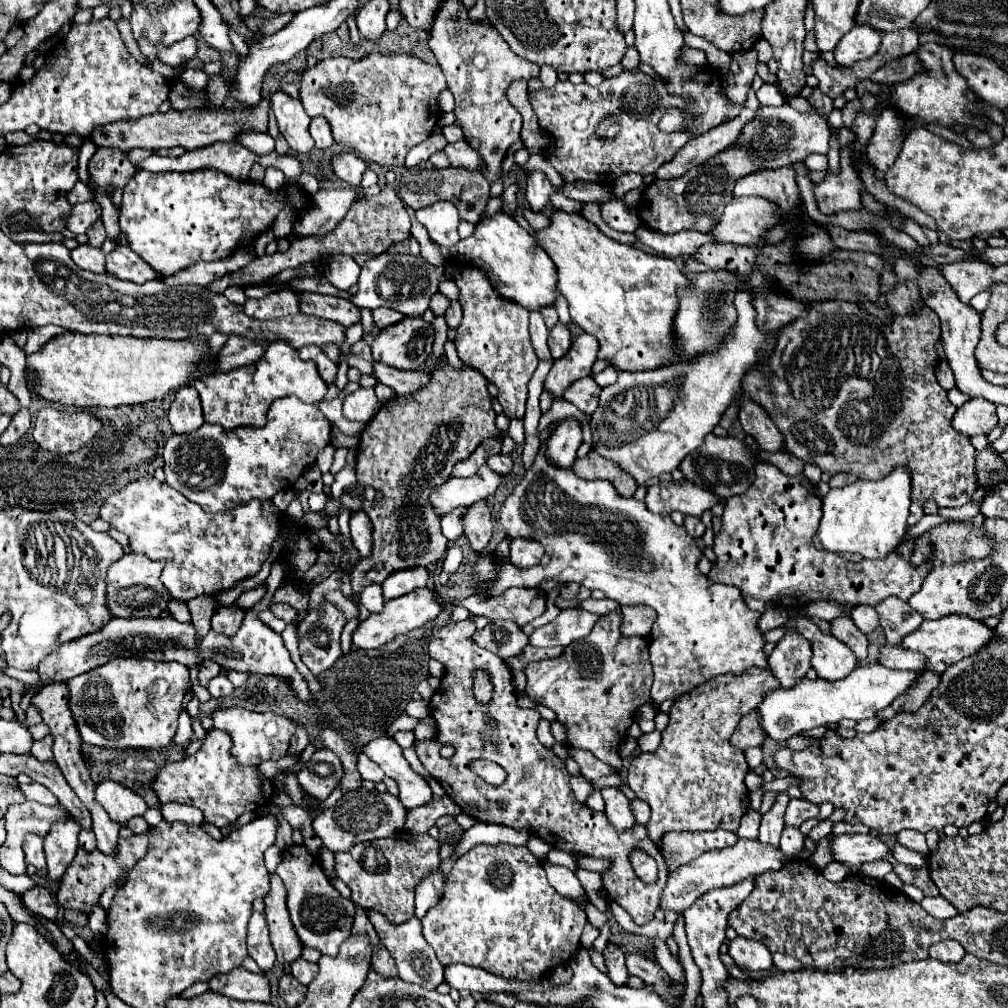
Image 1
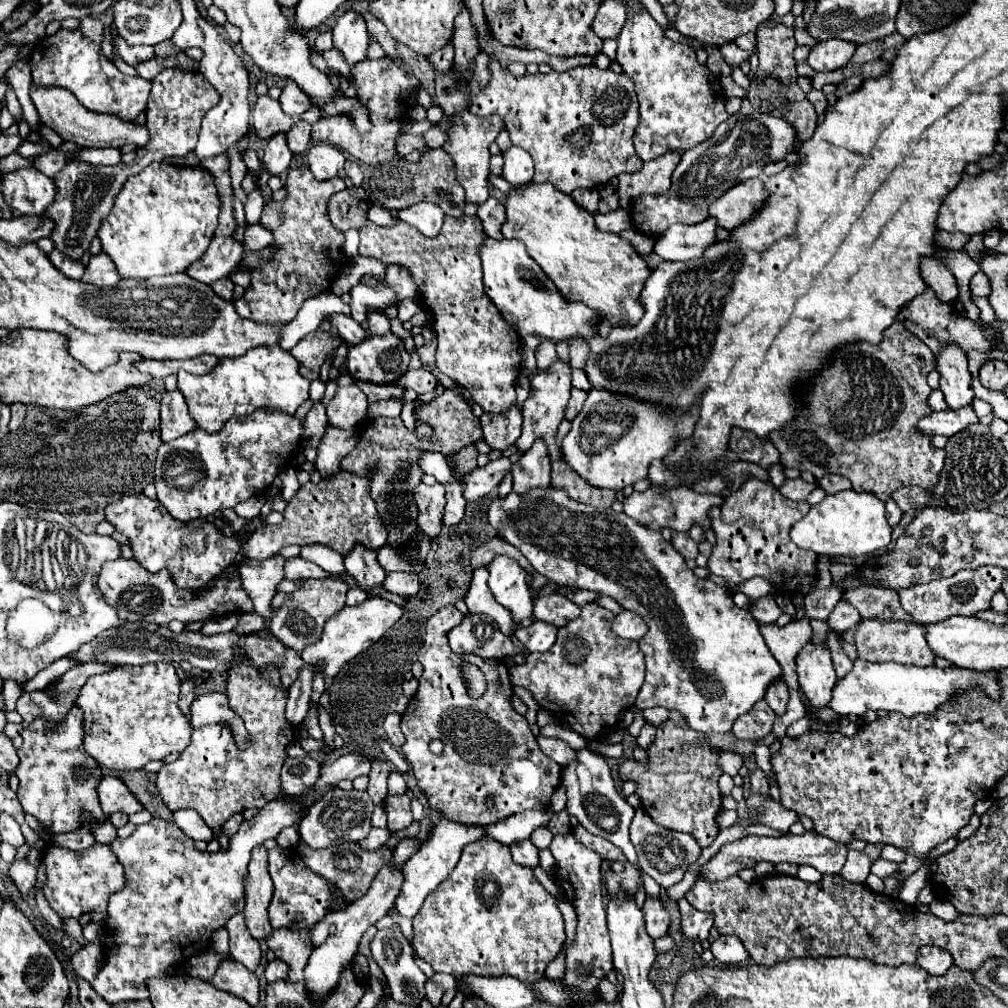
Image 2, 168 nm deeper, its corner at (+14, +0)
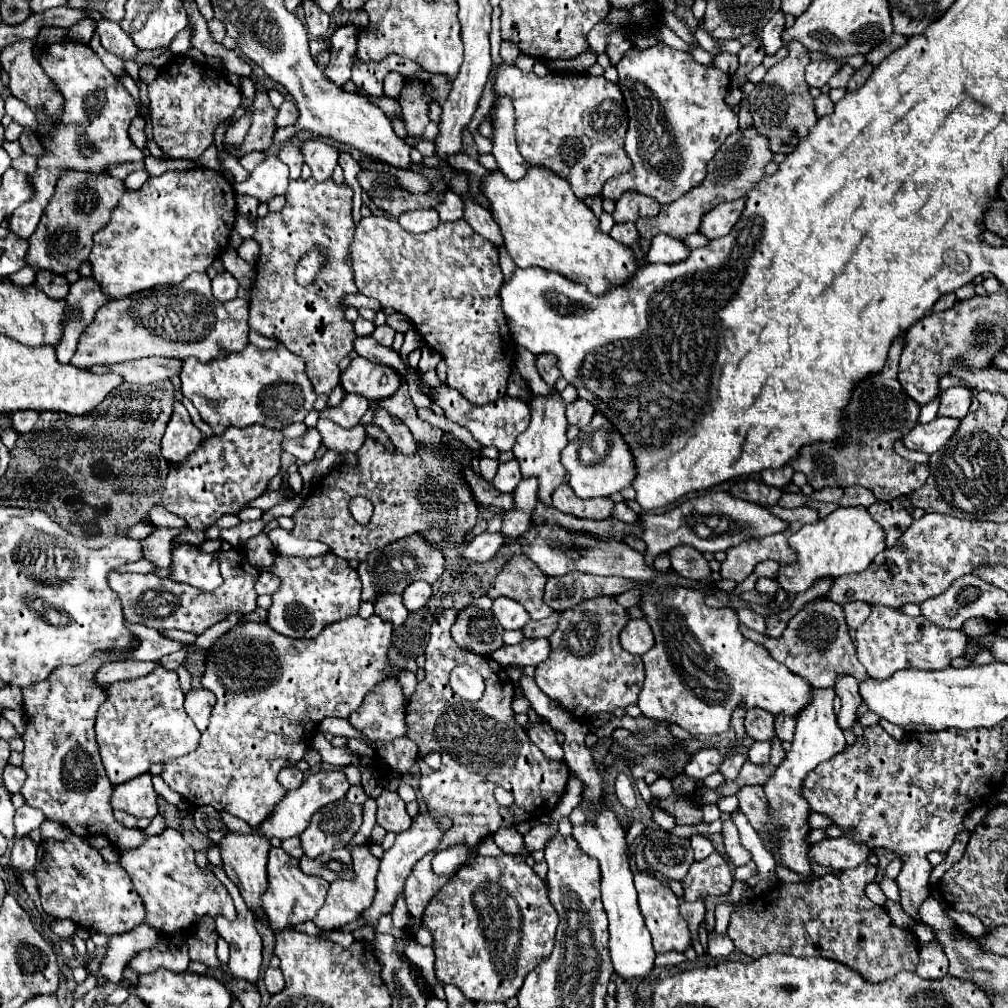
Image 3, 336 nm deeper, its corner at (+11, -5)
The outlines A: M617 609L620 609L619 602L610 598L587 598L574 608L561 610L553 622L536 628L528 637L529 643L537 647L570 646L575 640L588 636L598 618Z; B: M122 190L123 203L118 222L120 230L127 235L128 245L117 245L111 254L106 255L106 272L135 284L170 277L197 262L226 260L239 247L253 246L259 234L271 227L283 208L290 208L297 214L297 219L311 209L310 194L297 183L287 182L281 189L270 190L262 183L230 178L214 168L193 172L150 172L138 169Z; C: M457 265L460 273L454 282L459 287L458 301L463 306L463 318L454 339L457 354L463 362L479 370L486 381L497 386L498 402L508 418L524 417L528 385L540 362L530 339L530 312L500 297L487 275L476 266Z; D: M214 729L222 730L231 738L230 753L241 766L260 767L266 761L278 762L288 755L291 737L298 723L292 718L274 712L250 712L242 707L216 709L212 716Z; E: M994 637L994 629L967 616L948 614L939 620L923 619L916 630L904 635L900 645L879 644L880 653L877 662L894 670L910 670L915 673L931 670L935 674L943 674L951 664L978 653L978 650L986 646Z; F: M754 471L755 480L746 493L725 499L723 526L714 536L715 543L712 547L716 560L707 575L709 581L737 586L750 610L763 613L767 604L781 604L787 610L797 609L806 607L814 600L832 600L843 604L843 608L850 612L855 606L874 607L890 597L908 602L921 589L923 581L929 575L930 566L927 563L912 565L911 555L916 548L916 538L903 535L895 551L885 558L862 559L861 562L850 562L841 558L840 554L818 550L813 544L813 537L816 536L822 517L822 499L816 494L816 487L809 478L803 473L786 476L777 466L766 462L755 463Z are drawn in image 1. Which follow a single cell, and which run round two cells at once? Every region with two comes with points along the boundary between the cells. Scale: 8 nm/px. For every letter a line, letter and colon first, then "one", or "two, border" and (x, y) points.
A: two, border (576, 607), (582, 607), (600, 616)
B: two, border (128, 244), (128, 247), (135, 251), (160, 276)
C: one
D: one
E: two, border (900, 645), (922, 655), (924, 670)
F: one

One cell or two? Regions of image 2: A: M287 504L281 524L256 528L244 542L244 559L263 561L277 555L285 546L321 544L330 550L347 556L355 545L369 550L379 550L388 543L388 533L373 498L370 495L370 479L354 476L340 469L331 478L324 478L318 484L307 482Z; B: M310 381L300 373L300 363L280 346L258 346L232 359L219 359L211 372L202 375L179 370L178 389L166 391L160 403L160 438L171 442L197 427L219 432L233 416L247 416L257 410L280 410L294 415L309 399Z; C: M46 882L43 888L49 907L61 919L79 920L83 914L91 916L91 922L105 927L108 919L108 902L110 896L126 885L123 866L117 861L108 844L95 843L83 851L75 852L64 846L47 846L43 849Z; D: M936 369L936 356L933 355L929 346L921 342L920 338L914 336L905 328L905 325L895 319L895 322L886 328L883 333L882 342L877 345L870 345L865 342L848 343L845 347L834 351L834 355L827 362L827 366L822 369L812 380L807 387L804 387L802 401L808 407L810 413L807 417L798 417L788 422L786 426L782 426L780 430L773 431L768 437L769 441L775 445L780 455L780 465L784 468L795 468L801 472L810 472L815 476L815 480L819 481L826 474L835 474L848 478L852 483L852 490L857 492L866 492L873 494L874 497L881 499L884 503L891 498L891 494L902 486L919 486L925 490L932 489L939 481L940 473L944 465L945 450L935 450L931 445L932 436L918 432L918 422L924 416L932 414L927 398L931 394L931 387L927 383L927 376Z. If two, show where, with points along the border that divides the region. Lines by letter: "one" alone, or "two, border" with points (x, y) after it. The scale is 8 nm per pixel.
A: one
B: two, border (177, 389), (184, 398), (188, 414), (198, 426)
C: one
D: one

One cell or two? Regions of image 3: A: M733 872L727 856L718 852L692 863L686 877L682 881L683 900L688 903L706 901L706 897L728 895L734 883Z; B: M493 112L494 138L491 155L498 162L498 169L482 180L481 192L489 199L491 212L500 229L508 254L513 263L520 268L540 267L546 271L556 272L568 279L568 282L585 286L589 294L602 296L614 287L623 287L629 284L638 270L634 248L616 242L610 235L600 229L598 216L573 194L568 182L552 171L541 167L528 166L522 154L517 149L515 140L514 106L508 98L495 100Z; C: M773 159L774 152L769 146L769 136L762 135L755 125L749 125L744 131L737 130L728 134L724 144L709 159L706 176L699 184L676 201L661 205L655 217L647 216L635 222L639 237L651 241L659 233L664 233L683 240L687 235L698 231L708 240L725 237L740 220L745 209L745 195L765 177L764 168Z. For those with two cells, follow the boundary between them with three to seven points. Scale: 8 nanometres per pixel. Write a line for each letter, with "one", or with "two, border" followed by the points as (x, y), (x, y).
A: one
B: two, border (528, 166), (525, 175), (517, 180), (508, 179), (497, 169)
C: two, border (744, 198), (720, 202), (701, 219), (698, 227), (699, 230)

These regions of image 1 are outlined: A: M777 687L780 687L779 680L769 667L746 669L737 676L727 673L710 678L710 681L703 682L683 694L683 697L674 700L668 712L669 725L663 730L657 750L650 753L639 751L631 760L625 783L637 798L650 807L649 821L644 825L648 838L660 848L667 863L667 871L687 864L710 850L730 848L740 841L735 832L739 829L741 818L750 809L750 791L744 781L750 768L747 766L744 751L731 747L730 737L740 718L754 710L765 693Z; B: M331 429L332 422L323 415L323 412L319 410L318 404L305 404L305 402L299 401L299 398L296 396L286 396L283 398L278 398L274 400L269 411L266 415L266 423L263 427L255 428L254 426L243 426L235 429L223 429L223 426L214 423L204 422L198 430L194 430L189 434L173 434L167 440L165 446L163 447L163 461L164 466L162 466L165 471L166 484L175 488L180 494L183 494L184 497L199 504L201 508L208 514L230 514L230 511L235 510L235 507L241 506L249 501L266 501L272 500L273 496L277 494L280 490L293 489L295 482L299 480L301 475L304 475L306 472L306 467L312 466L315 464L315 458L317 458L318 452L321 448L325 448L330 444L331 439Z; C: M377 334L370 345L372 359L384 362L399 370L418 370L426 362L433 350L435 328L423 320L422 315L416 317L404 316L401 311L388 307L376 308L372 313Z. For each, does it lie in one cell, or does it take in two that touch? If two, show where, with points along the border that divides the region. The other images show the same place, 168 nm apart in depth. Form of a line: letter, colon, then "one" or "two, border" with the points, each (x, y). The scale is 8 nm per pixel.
A: two, border (734, 832), (721, 827), (703, 831), (670, 831), (661, 840), (659, 845)
B: one
C: two, border (404, 317), (385, 328), (377, 329)

